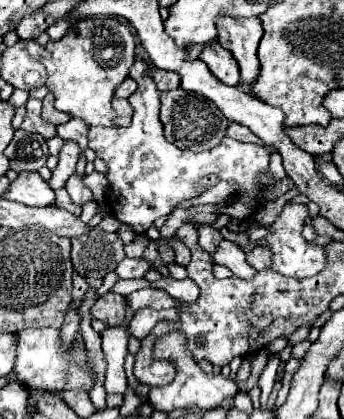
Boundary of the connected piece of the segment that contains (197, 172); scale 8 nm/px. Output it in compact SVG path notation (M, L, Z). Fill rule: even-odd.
M137 58L129 72L129 76L139 84L139 88L129 96L135 110L131 124L127 128L89 128L89 146L107 164L105 176L111 186L107 204L111 214L123 224L131 226L135 234L145 234L159 216L169 216L181 202L199 198L205 192L205 188L199 186L199 180L209 176L235 182L235 198L253 212L263 208L267 202L275 202L269 200L267 194L279 180L273 176L269 176L267 184L259 180L261 172L267 174L269 168L269 150L265 146L237 142L225 136L215 148L195 154L189 150L179 150L165 140L163 124L159 120L159 90L147 76L147 68L149 64Z

